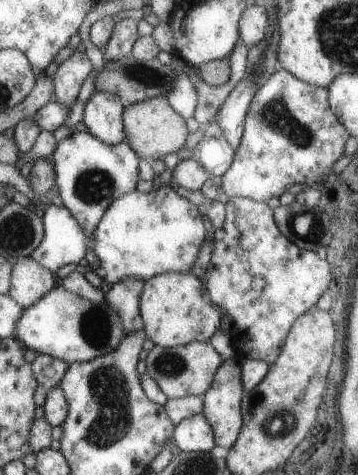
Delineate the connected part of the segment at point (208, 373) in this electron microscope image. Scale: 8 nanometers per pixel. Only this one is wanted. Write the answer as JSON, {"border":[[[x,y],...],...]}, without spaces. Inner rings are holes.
{"border":[[[190,342],[180,347],[154,345],[144,361],[144,372],[150,374],[169,399],[190,395],[198,396],[208,392],[213,386],[214,377],[223,360],[209,342]]]}

